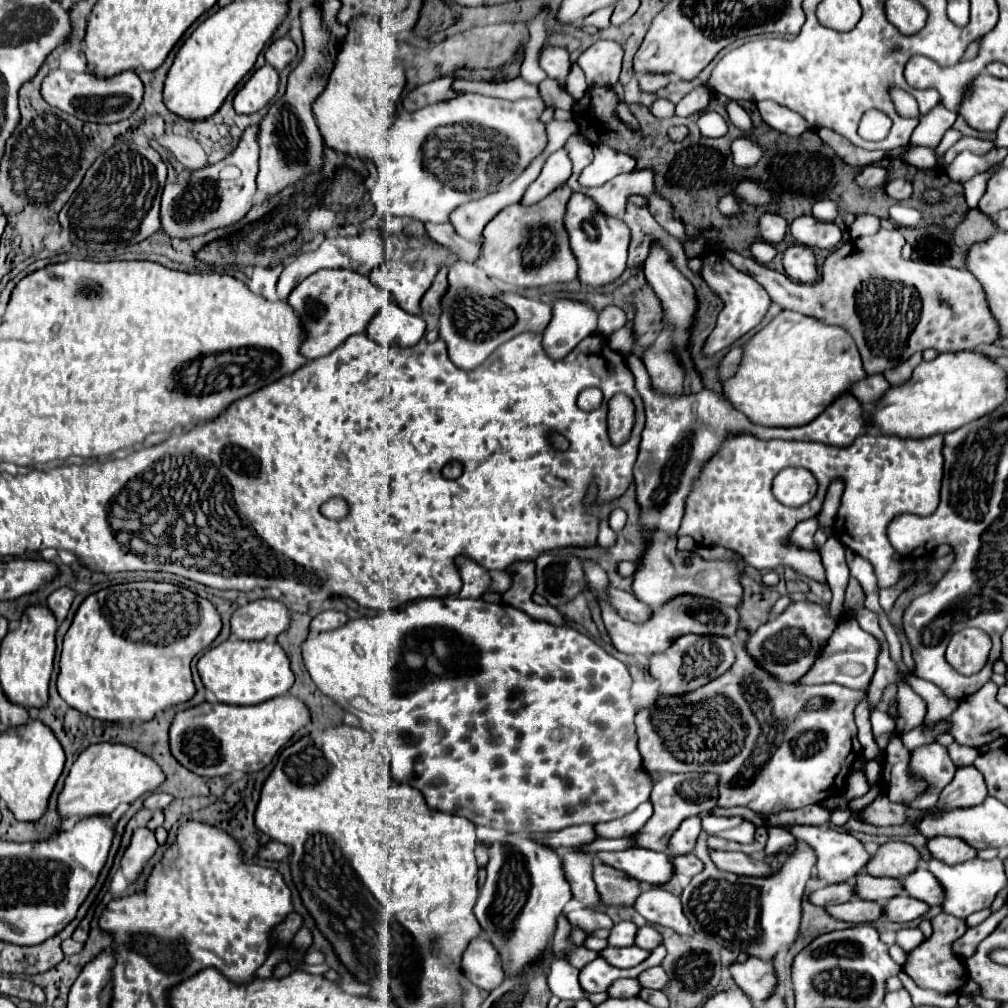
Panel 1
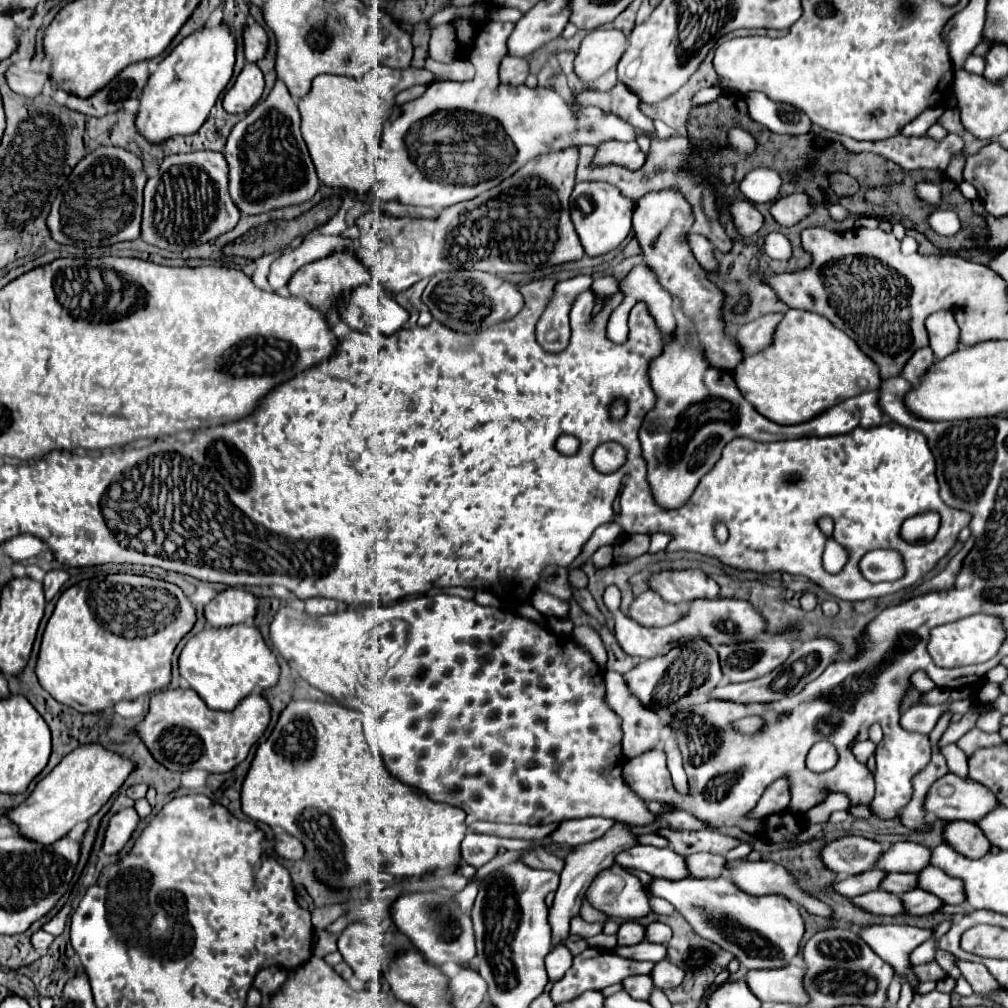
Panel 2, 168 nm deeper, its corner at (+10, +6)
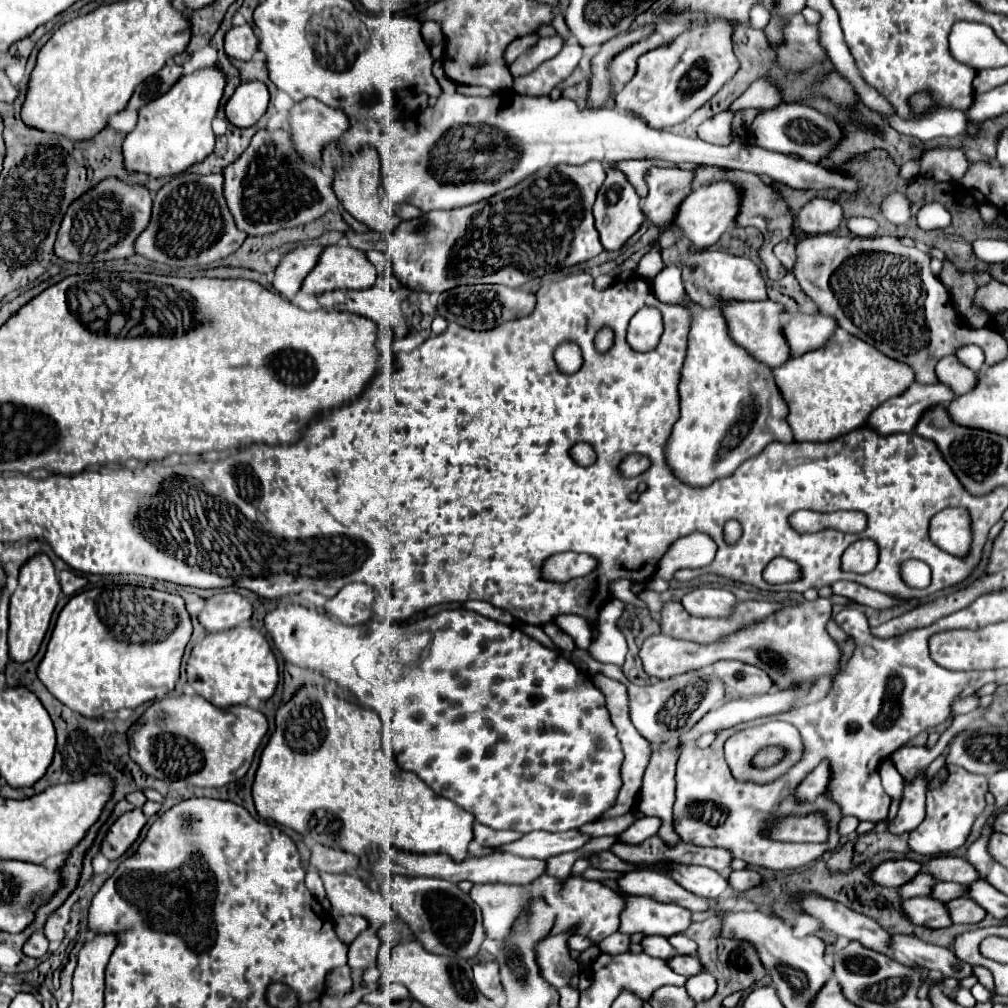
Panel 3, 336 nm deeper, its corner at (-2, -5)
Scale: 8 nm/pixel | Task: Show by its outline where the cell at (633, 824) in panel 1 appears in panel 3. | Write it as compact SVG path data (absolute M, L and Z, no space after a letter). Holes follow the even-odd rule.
M569 830L569 832L529 832L521 840L501 846L505 852L511 852L521 858L539 858L539 860L549 860L551 856L565 854L565 852L575 852L583 848L591 836L581 834L579 830Z

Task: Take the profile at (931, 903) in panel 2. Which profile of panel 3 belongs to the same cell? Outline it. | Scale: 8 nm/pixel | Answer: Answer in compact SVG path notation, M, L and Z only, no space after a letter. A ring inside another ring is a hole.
M965 896L947 902L945 908L955 924L977 924L985 918L985 910L973 904L973 900L965 900Z

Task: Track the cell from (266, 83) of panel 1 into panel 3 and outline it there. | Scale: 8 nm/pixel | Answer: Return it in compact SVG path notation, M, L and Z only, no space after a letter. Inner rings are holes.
M243 82L225 104L227 120L239 128L249 128L265 114L269 104L269 90L263 82Z

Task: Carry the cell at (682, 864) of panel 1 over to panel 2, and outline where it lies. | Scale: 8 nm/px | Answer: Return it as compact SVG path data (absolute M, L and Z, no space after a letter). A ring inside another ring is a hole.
M695 853L687 857L687 867L693 877L703 879L703 877L721 877L725 873L725 857L713 855L713 853Z

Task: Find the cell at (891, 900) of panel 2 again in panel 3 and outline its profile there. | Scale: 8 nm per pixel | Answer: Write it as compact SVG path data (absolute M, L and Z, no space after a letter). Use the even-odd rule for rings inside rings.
M923 896L923 898L909 898L901 902L901 910L905 916L915 924L915 926L925 926L925 928L947 928L951 926L949 914L945 912L945 904Z

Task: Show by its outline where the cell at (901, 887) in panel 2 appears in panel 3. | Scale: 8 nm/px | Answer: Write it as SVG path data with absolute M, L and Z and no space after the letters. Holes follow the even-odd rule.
M935 882L933 890L931 890L931 898L939 900L939 902L949 902L963 894L965 894L965 886L953 884L953 882Z

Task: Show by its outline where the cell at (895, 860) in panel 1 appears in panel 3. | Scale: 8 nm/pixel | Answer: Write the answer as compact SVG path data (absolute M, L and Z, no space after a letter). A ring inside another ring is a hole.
M935 856L923 864L923 870L931 874L935 880L949 880L957 884L971 884L977 880L973 866L967 860L957 856Z

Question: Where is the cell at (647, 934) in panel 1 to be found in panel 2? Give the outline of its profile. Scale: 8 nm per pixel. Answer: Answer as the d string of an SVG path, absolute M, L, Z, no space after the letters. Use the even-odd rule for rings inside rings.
M651 923L649 927L647 927L647 941L651 941L651 943L663 943L663 945L667 945L669 943L669 937L671 937L671 929L669 929L669 925L665 925L665 923Z

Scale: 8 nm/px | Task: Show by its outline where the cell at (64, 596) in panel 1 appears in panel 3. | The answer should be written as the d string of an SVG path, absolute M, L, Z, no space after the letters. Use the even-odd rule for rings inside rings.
M63 570L59 576L59 584L61 584L61 590L65 596L73 596L75 592L79 592L87 584L87 580L83 576L77 576L71 570Z

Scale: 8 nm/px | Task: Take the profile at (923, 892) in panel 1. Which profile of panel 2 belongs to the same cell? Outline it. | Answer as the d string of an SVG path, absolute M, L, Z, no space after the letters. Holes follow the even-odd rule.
M931 865L919 873L919 887L935 893L937 897L941 897L945 903L951 903L951 905L959 905L965 901L963 881L949 877L945 871L935 869Z

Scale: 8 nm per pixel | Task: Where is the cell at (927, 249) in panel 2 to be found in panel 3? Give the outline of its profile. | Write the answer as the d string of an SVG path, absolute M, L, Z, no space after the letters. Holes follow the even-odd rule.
M945 260L943 268L939 272L939 280L949 290L951 298L957 306L957 312L967 320L967 324L971 328L985 328L987 322L989 322L989 316L973 306L973 294L975 292L971 290L973 282L977 282L977 284L987 282L987 280L983 280L983 272L975 272L975 274L959 272L959 270L955 270L955 266L951 266Z

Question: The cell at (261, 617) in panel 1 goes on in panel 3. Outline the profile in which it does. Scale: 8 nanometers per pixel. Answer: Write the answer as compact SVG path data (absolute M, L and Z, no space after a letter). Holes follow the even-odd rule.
M221 592L207 600L203 612L199 614L199 622L209 632L223 632L251 620L251 616L253 606L247 598L237 592Z

